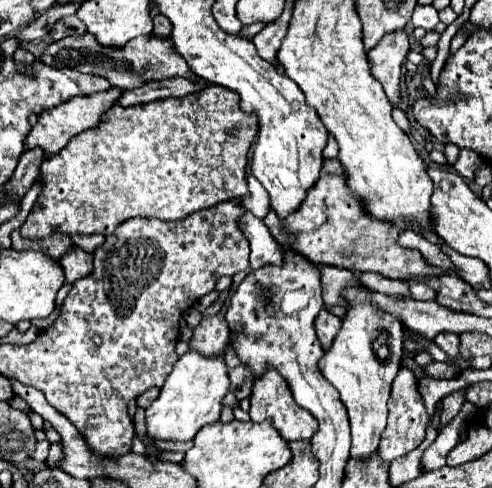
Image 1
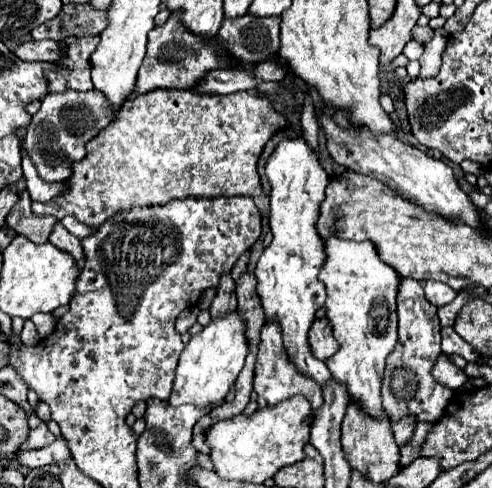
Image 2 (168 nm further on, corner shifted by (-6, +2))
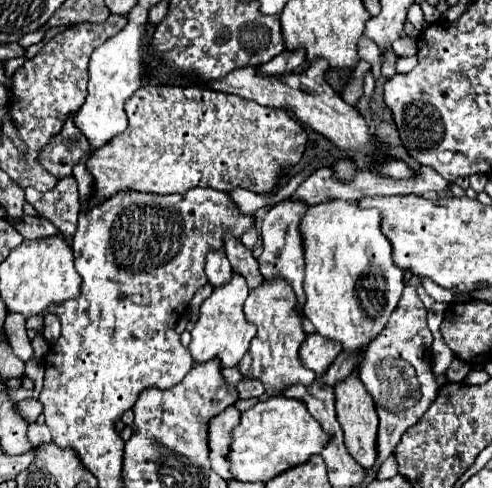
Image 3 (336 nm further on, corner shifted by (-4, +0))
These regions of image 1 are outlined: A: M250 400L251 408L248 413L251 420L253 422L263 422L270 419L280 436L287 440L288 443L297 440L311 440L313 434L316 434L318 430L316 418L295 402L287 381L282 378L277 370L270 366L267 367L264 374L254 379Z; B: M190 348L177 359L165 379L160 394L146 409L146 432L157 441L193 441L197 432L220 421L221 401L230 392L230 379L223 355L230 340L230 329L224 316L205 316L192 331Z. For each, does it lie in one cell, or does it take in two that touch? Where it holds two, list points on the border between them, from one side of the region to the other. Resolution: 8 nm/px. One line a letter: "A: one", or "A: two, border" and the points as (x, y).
A: one
B: two, border (190, 348), (192, 347), (204, 354), (222, 354)

